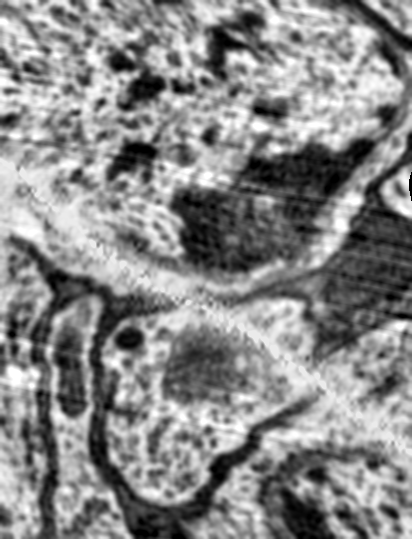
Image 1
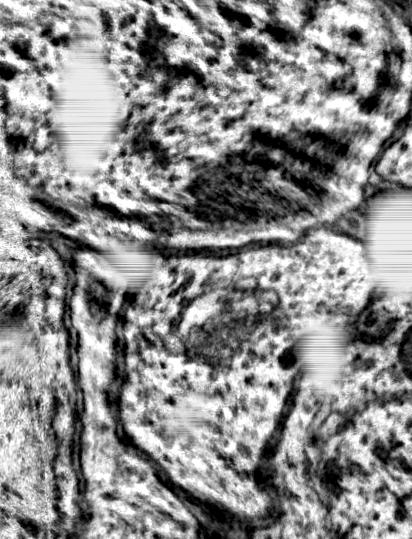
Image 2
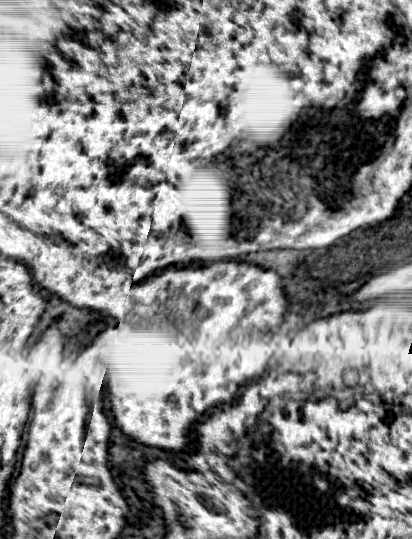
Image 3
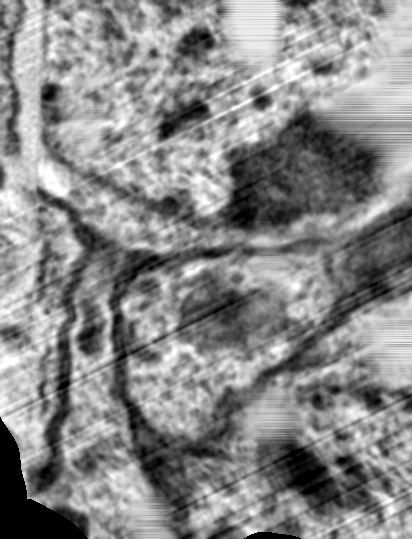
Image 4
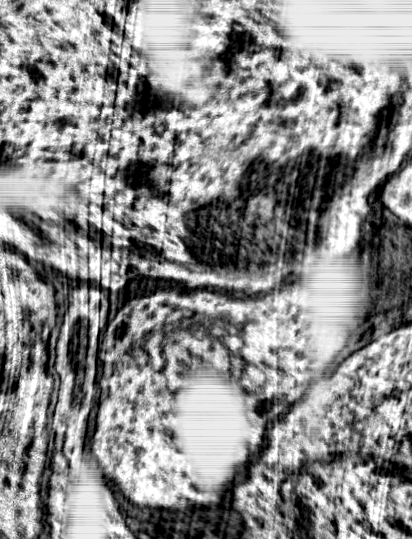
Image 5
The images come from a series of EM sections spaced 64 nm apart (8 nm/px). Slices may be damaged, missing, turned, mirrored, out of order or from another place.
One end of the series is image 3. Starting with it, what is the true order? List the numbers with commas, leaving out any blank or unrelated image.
3, 4, 1, 5, 2

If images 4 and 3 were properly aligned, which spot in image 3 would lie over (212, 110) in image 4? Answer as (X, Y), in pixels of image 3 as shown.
(156, 157)

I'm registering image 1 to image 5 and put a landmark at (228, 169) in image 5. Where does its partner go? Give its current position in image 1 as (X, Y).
(223, 161)

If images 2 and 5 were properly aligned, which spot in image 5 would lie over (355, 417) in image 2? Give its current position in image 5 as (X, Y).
(329, 475)

